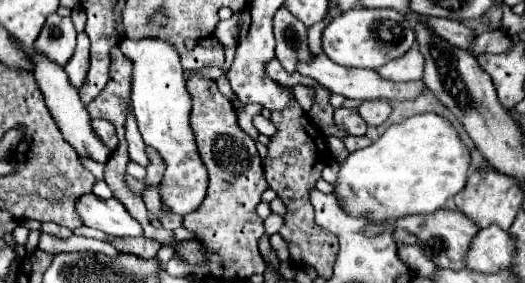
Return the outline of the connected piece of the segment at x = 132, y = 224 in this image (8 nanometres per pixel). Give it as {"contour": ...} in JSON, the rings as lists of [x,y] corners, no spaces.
{"contour":[[[94,194],[82,196],[76,204],[80,218],[86,226],[92,226],[96,230],[102,230],[110,236],[144,236],[144,230],[136,218],[130,216],[130,212],[124,208],[122,202],[116,198],[102,200]]]}

